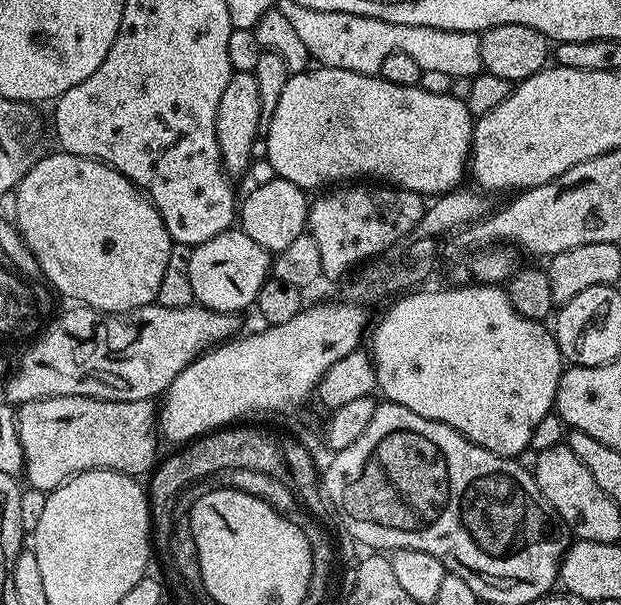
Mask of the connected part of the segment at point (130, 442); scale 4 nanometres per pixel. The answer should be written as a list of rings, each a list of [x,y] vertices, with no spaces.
[[[81,395],[39,399],[19,406],[16,424],[24,454],[23,478],[28,487],[45,493],[61,487],[81,471],[103,469],[141,477],[158,463],[158,407],[150,399],[129,403]]]

